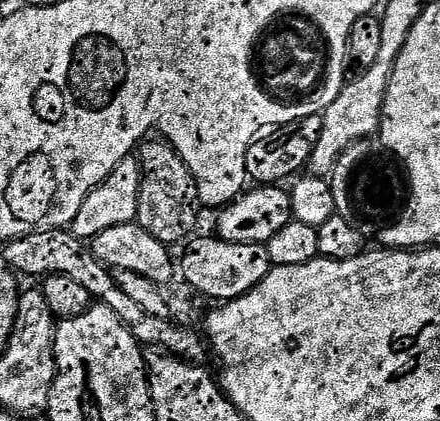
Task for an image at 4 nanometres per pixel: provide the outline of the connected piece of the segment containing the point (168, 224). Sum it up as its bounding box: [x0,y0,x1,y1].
[136,139,203,246]

